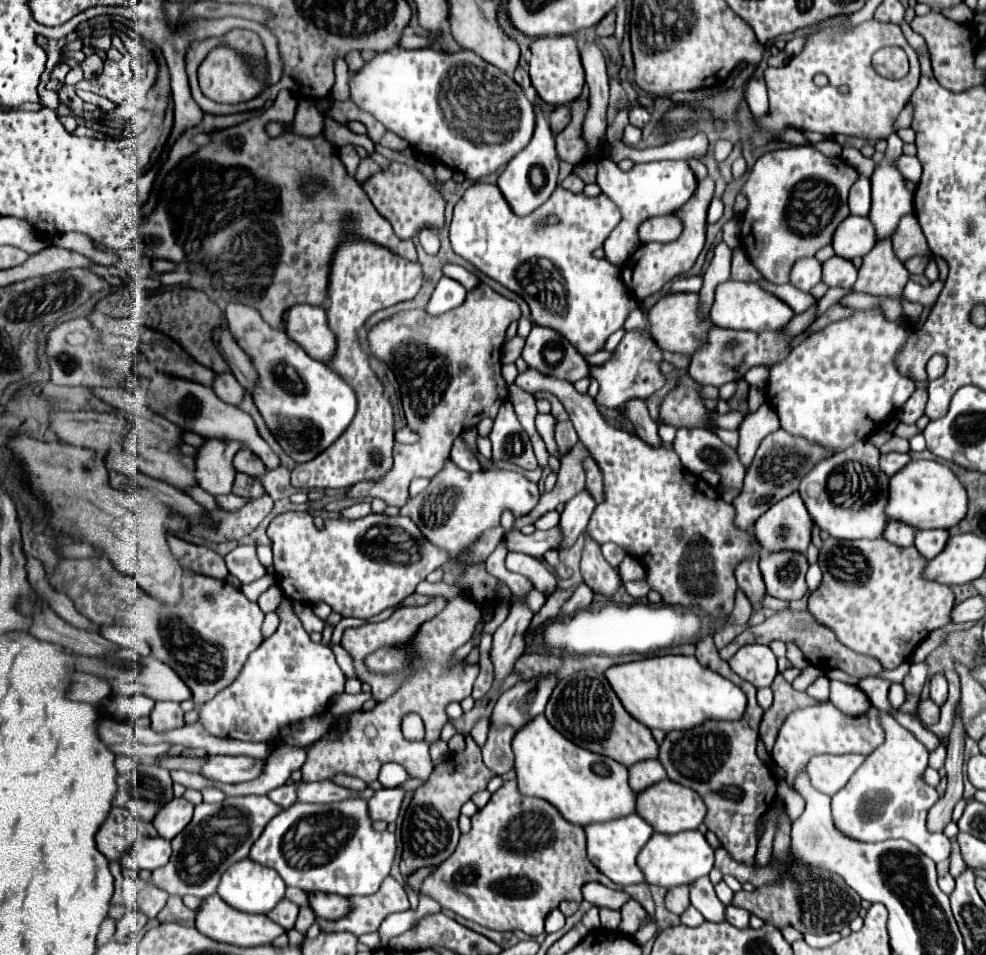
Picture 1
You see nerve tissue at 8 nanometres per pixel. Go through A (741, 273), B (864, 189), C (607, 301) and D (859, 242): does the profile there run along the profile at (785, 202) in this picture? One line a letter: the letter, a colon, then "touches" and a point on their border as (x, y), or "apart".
A: touches (752, 263)
B: touches (848, 194)
C: apart
D: touches (837, 226)

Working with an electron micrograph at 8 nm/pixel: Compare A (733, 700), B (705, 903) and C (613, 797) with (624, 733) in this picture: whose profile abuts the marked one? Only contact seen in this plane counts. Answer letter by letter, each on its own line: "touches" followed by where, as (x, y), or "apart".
A: touches (623, 706)
B: apart
C: touches (581, 746)

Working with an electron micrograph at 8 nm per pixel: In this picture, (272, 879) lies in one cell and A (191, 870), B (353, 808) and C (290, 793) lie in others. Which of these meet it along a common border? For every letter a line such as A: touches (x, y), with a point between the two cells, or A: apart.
A: touches (226, 870)
B: touches (270, 868)
C: apart

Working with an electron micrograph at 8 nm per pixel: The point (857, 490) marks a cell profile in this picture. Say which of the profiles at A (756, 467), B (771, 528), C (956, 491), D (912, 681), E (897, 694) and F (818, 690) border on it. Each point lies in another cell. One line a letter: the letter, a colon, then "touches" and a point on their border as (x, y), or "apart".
A: touches (814, 467)
B: touches (805, 506)
C: touches (887, 499)
D: apart
E: apart
F: apart

